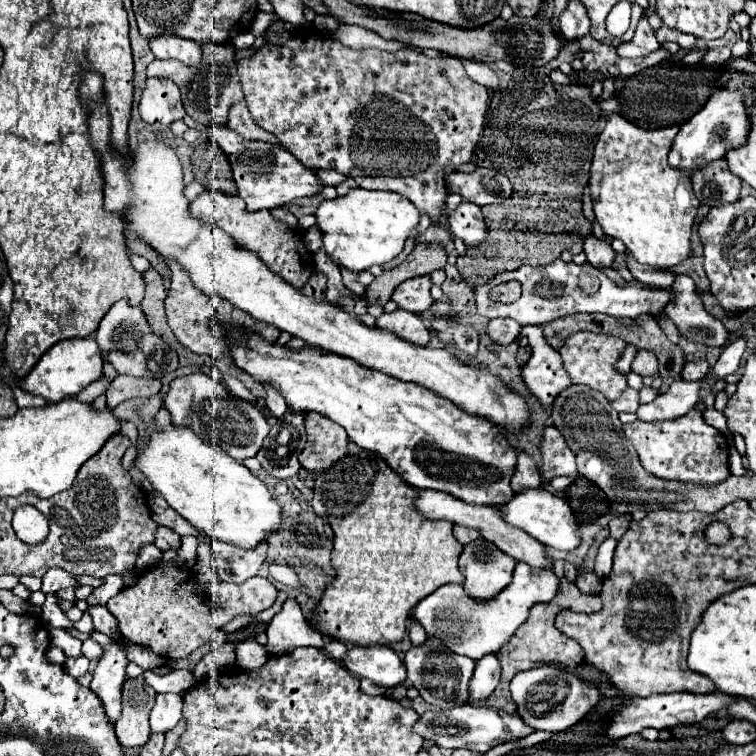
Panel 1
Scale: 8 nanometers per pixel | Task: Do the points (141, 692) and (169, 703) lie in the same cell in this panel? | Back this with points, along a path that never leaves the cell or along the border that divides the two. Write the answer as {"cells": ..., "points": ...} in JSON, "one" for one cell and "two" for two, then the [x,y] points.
{"cells":"two","points":[[151,734],[151,730],[149,727],[149,715],[151,709],[154,707],[155,695],[157,695],[157,693]]}

